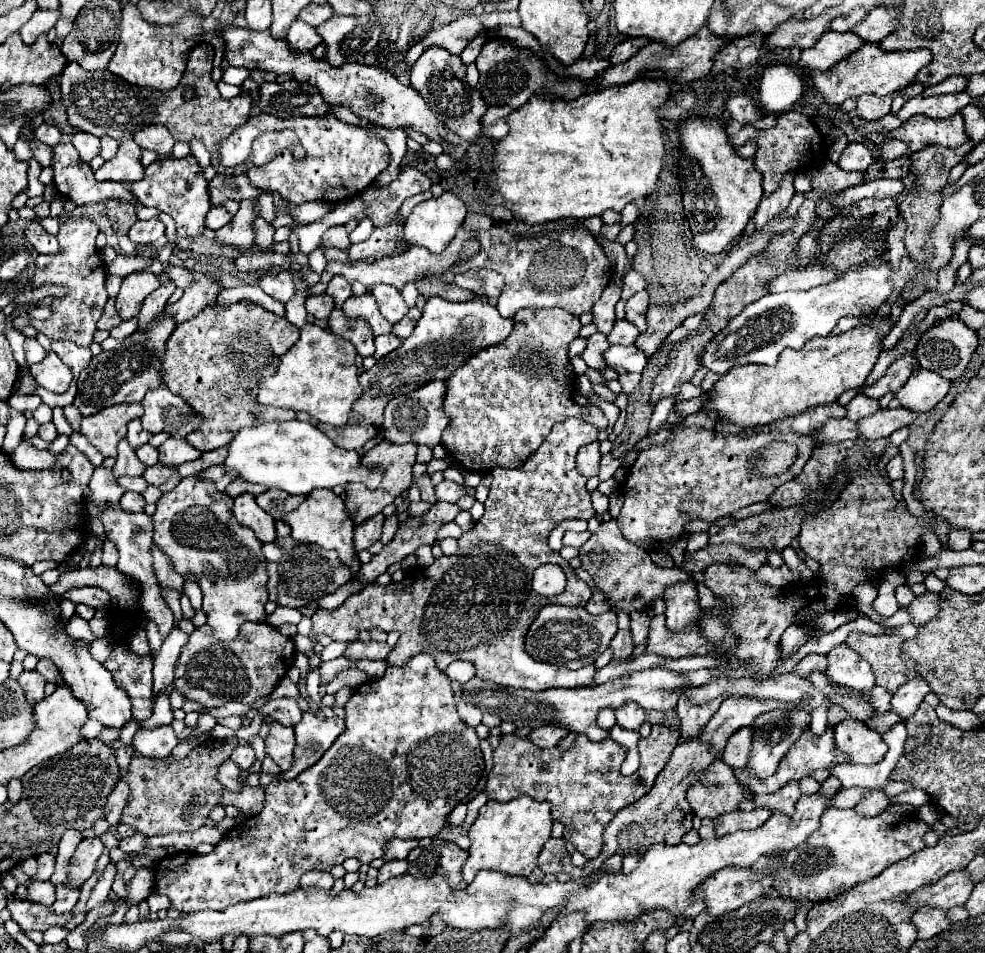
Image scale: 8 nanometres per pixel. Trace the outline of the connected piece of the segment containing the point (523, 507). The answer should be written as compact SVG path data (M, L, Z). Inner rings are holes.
M567 418L553 426L547 440L539 446L539 450L519 468L493 468L493 484L489 488L489 496L485 500L485 514L475 526L459 538L459 552L455 556L441 556L431 566L421 568L417 566L415 572L407 572L399 586L379 586L377 582L365 586L361 592L349 596L337 610L323 610L317 608L313 614L313 634L327 634L335 642L349 642L357 640L361 630L397 630L400 637L394 649L387 656L389 666L401 667L419 654L427 652L435 658L437 666L445 670L455 660L467 660L475 664L477 678L485 682L493 682L499 686L513 686L513 688L527 688L527 690L547 690L547 688L577 688L577 686L591 686L595 666L585 666L581 670L569 670L565 666L535 662L525 652L525 632L533 618L537 616L537 592L531 588L531 578L535 568L543 564L557 564L567 574L567 588L559 594L559 604L573 604L581 606L591 598L591 588L581 582L573 568L559 556L559 552L549 550L547 538L549 532L559 526L563 520L583 518L589 520L595 516L591 506L589 492L585 488L587 478L579 474L575 454L581 446L595 442L599 430L593 424L587 424L581 418ZM485 546L501 546L507 552L485 552Z

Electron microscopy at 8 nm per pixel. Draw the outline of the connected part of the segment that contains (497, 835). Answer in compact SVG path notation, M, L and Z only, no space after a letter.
M529 796L515 798L511 802L487 802L471 830L471 848L469 858L463 866L463 880L469 884L479 870L493 870L511 876L529 876L537 866L537 856L543 844L551 838L551 804L537 802Z

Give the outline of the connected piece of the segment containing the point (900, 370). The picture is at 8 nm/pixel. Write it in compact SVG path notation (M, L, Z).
M905 354L901 356L899 360L895 360L889 368L887 368L887 374L881 376L877 382L869 384L869 386L863 386L861 392L865 396L871 396L871 398L881 398L885 396L887 392L897 392L911 376L911 366L915 362L915 356L913 354Z

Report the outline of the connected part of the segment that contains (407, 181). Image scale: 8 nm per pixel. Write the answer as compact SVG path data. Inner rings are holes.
M405 168L401 170L399 178L393 180L387 186L381 188L367 188L361 196L363 200L369 204L369 212L367 218L377 226L383 228L387 224L391 224L391 216L395 216L395 212L399 212L401 204L419 192L425 192L431 188L431 180L415 170L415 168Z

